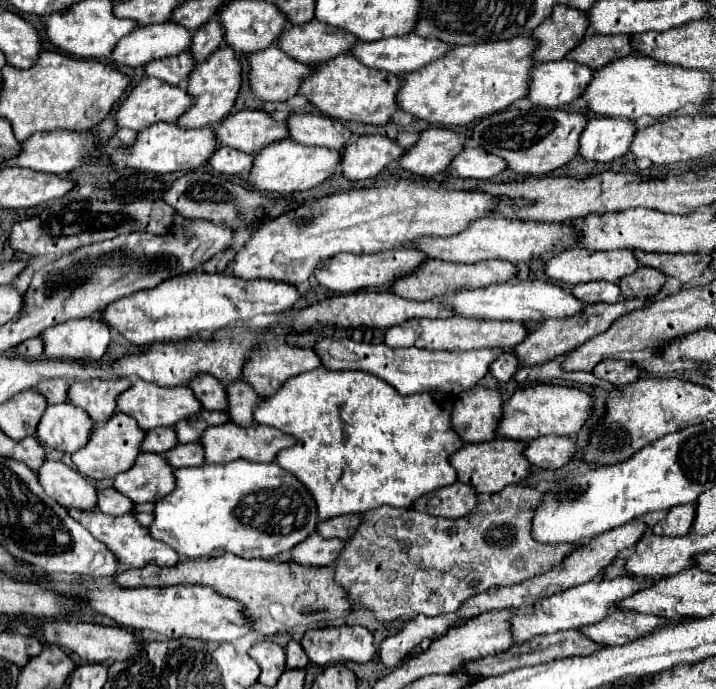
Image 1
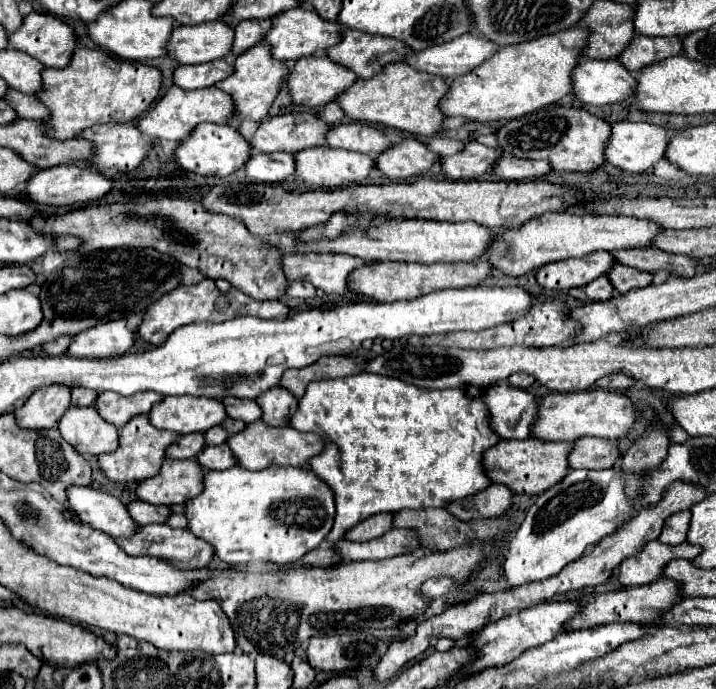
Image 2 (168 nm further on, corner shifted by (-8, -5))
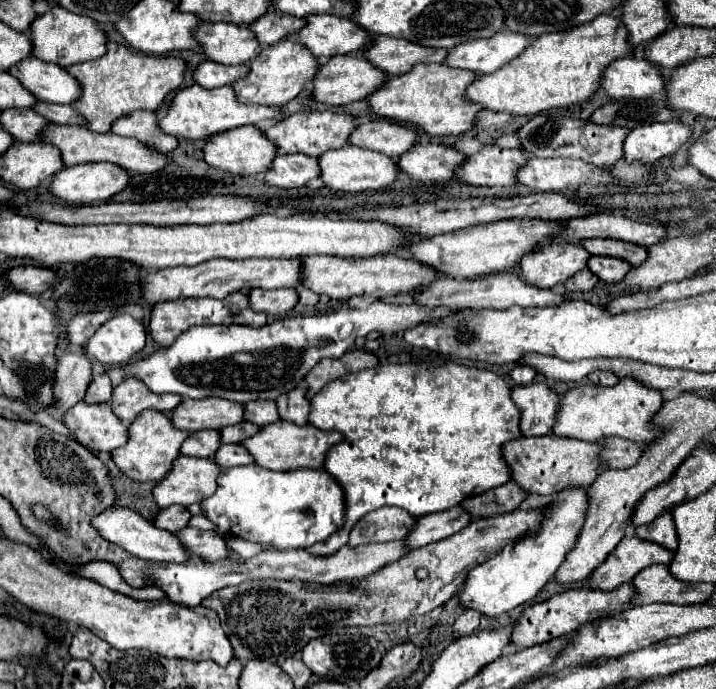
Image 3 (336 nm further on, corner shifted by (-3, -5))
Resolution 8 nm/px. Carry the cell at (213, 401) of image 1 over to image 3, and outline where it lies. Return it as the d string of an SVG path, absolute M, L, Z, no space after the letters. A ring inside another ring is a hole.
M251 401L243 405L243 419L251 421L259 427L267 423L275 423L279 419L279 413L275 411L275 401Z

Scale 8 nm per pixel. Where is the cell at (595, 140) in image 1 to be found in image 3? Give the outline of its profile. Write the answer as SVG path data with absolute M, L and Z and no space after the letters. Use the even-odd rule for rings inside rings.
M677 121L635 127L623 141L625 163L657 163L673 155L691 135L691 129Z

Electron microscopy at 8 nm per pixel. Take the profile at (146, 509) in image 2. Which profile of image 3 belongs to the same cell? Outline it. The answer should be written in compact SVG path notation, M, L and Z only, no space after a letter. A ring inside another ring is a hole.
M171 505L171 507L165 507L165 509L161 509L157 515L155 515L155 519L153 519L153 525L155 527L159 527L159 529L165 529L165 531L179 531L181 527L185 527L187 525L187 521L189 521L189 511L185 509L185 507L181 507L181 505Z

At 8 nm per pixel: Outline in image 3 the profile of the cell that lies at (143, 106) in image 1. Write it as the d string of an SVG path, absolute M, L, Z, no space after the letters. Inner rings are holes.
M191 85L191 87L177 91L167 113L157 119L157 127L165 135L173 135L179 139L205 139L213 133L227 131L227 129L241 127L241 125L249 125L249 123L257 123L261 119L271 119L275 115L277 113L273 107L245 105L245 103L237 101L237 97L229 85L215 87L215 89L203 89L199 85Z

